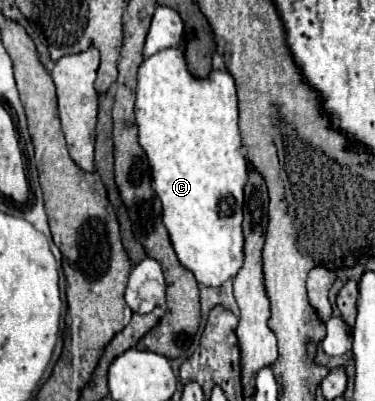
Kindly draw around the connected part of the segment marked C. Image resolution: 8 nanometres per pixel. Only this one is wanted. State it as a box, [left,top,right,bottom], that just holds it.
[136,48,248,288]

